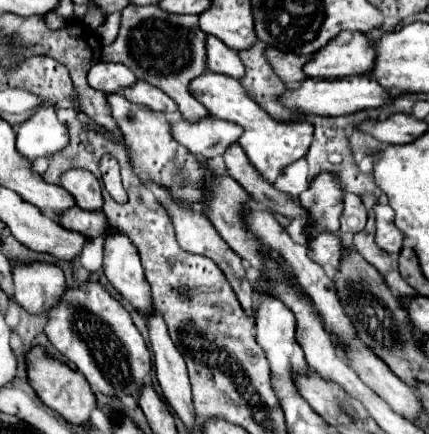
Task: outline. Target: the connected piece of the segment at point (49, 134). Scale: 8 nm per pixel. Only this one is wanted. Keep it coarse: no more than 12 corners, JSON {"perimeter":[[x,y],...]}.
{"perimeter":[[39,104],[17,132],[27,160],[69,144],[67,126],[51,104]]}

